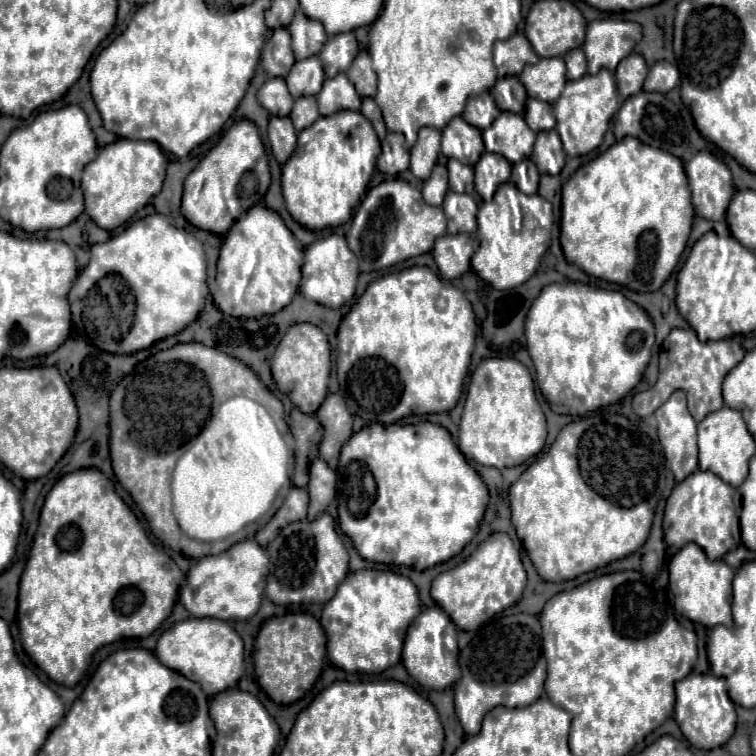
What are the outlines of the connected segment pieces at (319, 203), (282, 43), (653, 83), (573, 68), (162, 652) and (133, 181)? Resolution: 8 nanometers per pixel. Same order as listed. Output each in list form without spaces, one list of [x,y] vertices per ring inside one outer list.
[[[339,111],[331,117],[319,117],[315,125],[299,133],[297,149],[283,165],[281,183],[287,211],[307,229],[347,223],[367,193],[379,153],[381,145],[377,133],[361,113]]]
[[[275,29],[261,51],[261,67],[269,77],[287,77],[291,65],[295,63],[291,49],[291,35],[287,29]]]
[[[659,61],[651,67],[643,89],[657,91],[657,93],[669,93],[677,85],[677,81],[679,81],[679,71],[673,65]]]
[[[571,49],[563,59],[567,63],[567,79],[579,79],[587,73],[587,61],[583,49]]]
[[[193,617],[179,621],[159,637],[155,655],[169,669],[175,669],[185,677],[191,677],[191,681],[197,681],[203,693],[207,693],[207,697],[215,697],[221,691],[237,687],[245,671],[243,641],[235,633],[235,629],[231,629],[225,621],[193,619]]]
[[[117,139],[111,145],[101,147],[95,161],[87,165],[81,179],[85,195],[87,215],[103,229],[115,229],[143,209],[153,195],[163,187],[167,159],[155,141],[131,141]]]

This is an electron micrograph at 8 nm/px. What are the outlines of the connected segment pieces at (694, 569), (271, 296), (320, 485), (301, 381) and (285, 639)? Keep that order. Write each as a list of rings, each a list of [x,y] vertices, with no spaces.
[[[685,545],[669,563],[669,589],[675,595],[675,609],[685,619],[705,627],[733,625],[731,617],[731,581],[733,569],[723,561],[709,561],[699,545]]]
[[[251,207],[227,233],[217,263],[215,305],[231,317],[261,317],[279,313],[297,293],[303,266],[303,245],[267,207]]]
[[[323,459],[313,461],[307,491],[309,491],[309,521],[315,521],[319,515],[327,511],[329,503],[335,497],[335,471]]]
[[[311,323],[291,325],[271,359],[271,371],[279,391],[283,391],[303,413],[315,413],[327,395],[331,373],[331,349],[327,335]]]
[[[289,613],[283,617],[271,617],[263,623],[255,639],[255,675],[259,687],[281,705],[299,701],[317,681],[325,659],[327,635],[319,621],[309,613]]]

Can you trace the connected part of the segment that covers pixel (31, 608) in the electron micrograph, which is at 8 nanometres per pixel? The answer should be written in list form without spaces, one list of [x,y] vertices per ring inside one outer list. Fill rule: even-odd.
[[[77,469],[73,473],[67,473],[65,477],[61,477],[53,489],[49,491],[49,495],[45,497],[45,505],[41,509],[41,517],[39,517],[39,529],[37,529],[37,535],[35,535],[35,541],[33,541],[33,547],[31,547],[31,553],[29,553],[29,561],[25,565],[25,571],[23,571],[23,577],[21,577],[21,587],[19,587],[19,609],[17,609],[17,619],[19,619],[19,629],[21,629],[21,641],[23,641],[23,647],[27,651],[27,655],[31,657],[31,661],[41,669],[45,671],[55,683],[59,685],[65,685],[65,687],[75,687],[81,677],[85,675],[87,667],[91,665],[91,659],[93,659],[93,653],[103,647],[103,645],[109,645],[121,637],[147,637],[151,635],[169,615],[171,615],[171,607],[175,605],[178,599],[179,583],[183,581],[183,573],[181,569],[173,563],[173,559],[161,549],[157,549],[147,533],[143,531],[143,527],[139,525],[137,517],[133,515],[133,511],[123,503],[123,499],[115,493],[115,487],[113,483],[99,471],[99,469]]]

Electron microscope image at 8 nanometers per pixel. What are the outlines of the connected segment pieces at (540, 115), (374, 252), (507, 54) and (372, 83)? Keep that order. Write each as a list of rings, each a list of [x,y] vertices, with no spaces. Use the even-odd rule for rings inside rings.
[[[529,99],[525,105],[525,121],[527,125],[539,133],[545,129],[553,129],[555,127],[555,113],[553,113],[553,105],[539,101],[539,99]]]
[[[391,179],[373,187],[361,201],[351,221],[347,243],[357,255],[361,271],[377,271],[409,257],[429,253],[433,249],[435,239],[445,235],[445,229],[447,217],[441,207],[427,205],[423,201],[421,191],[411,187],[407,181]]]
[[[513,35],[507,41],[499,41],[495,45],[495,65],[499,77],[505,75],[519,75],[525,65],[533,65],[539,61],[537,53],[531,49],[531,43],[525,35]]]
[[[361,51],[359,57],[351,63],[351,67],[345,71],[349,81],[355,85],[355,91],[359,97],[373,97],[377,89],[377,77],[371,67],[371,57],[367,51]]]

